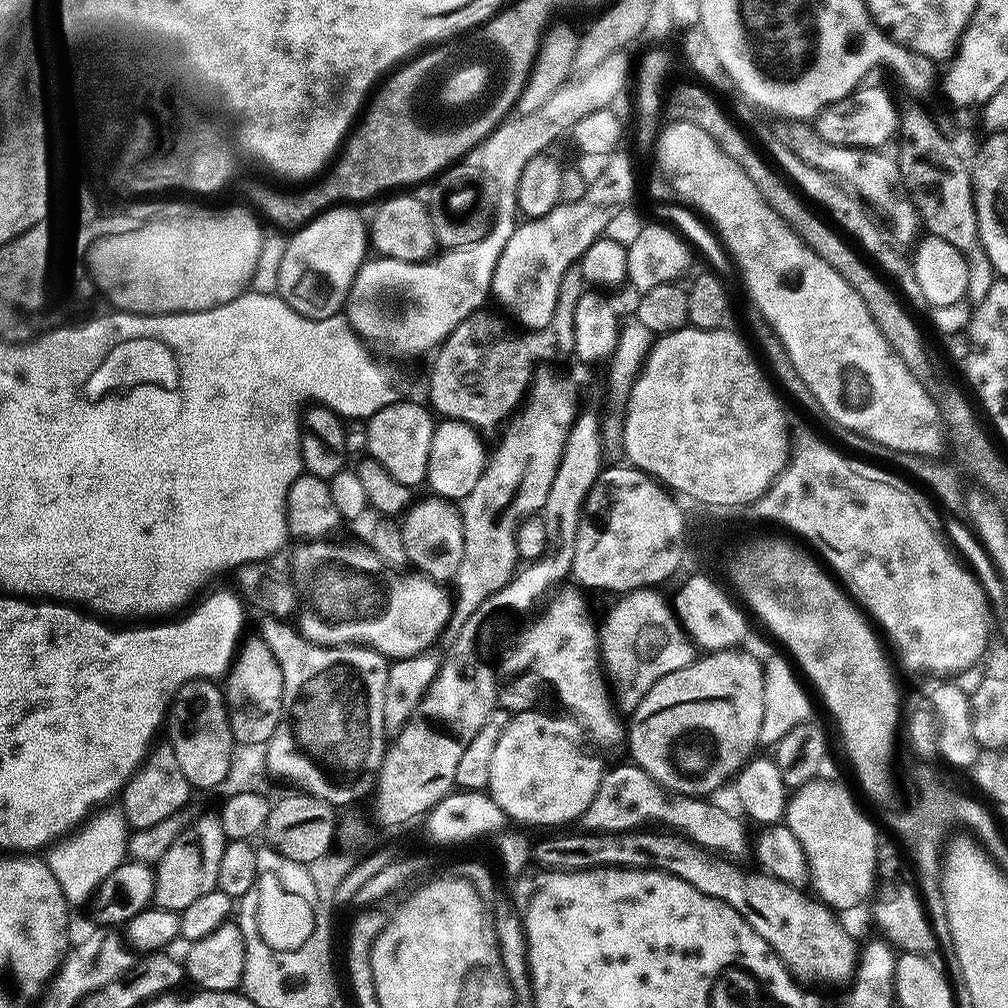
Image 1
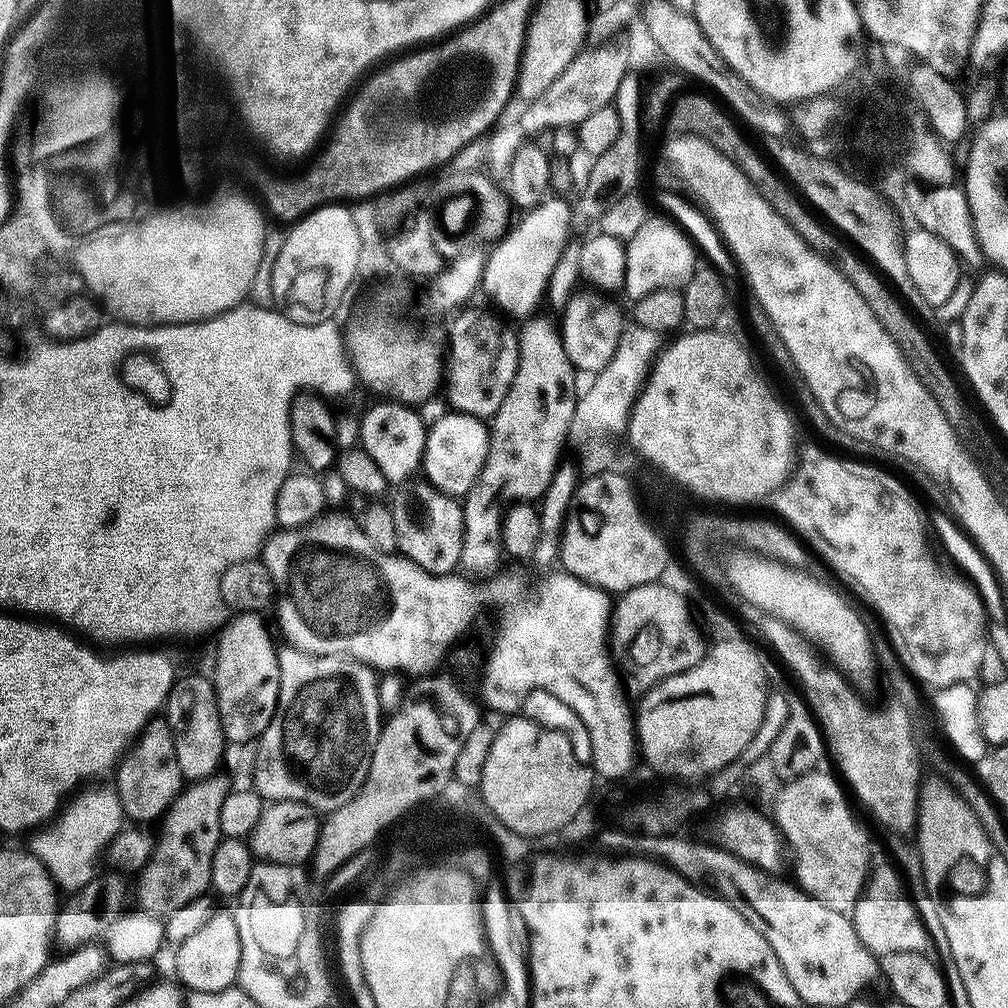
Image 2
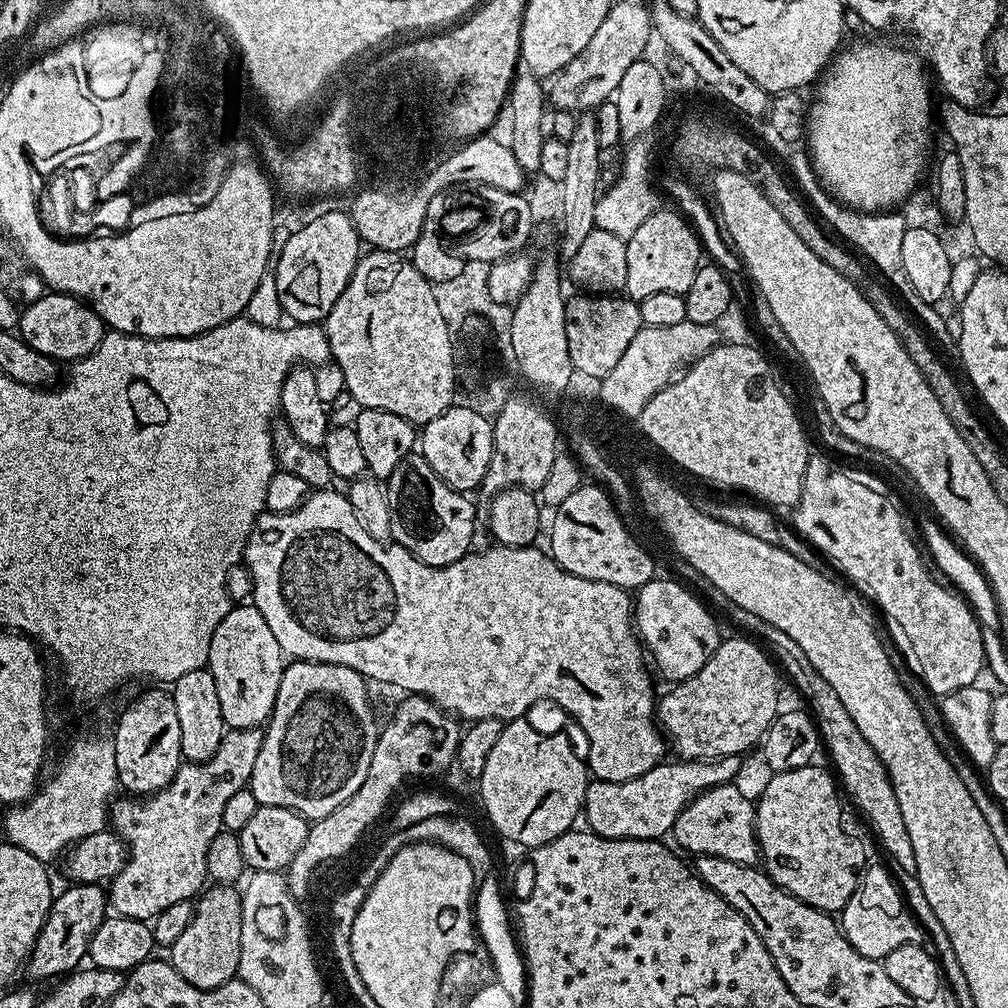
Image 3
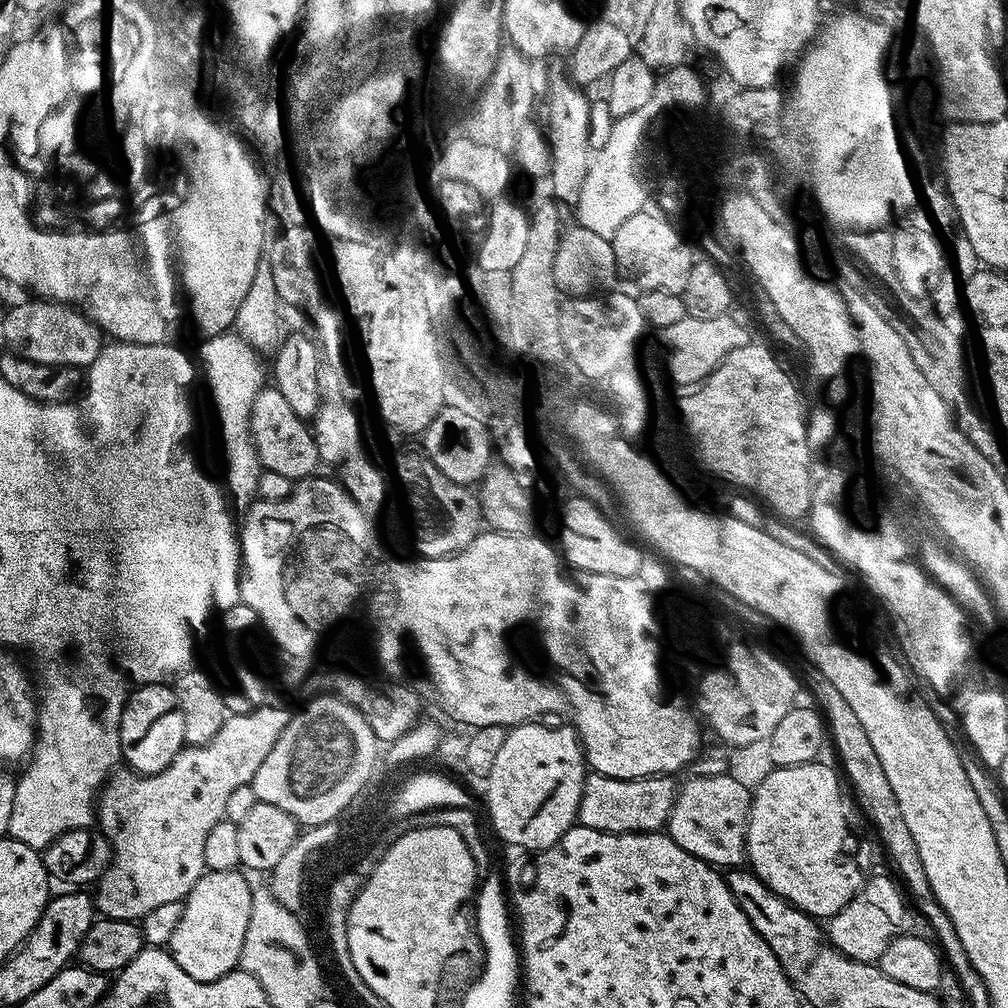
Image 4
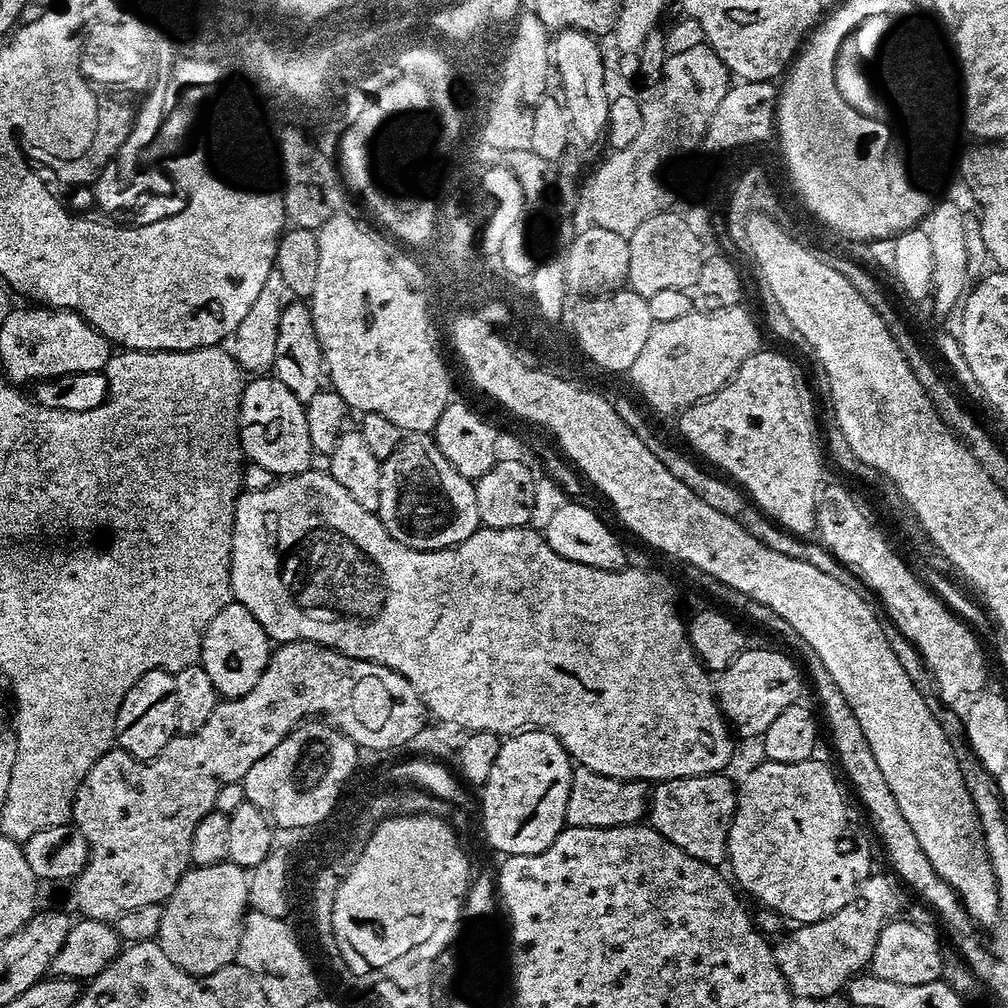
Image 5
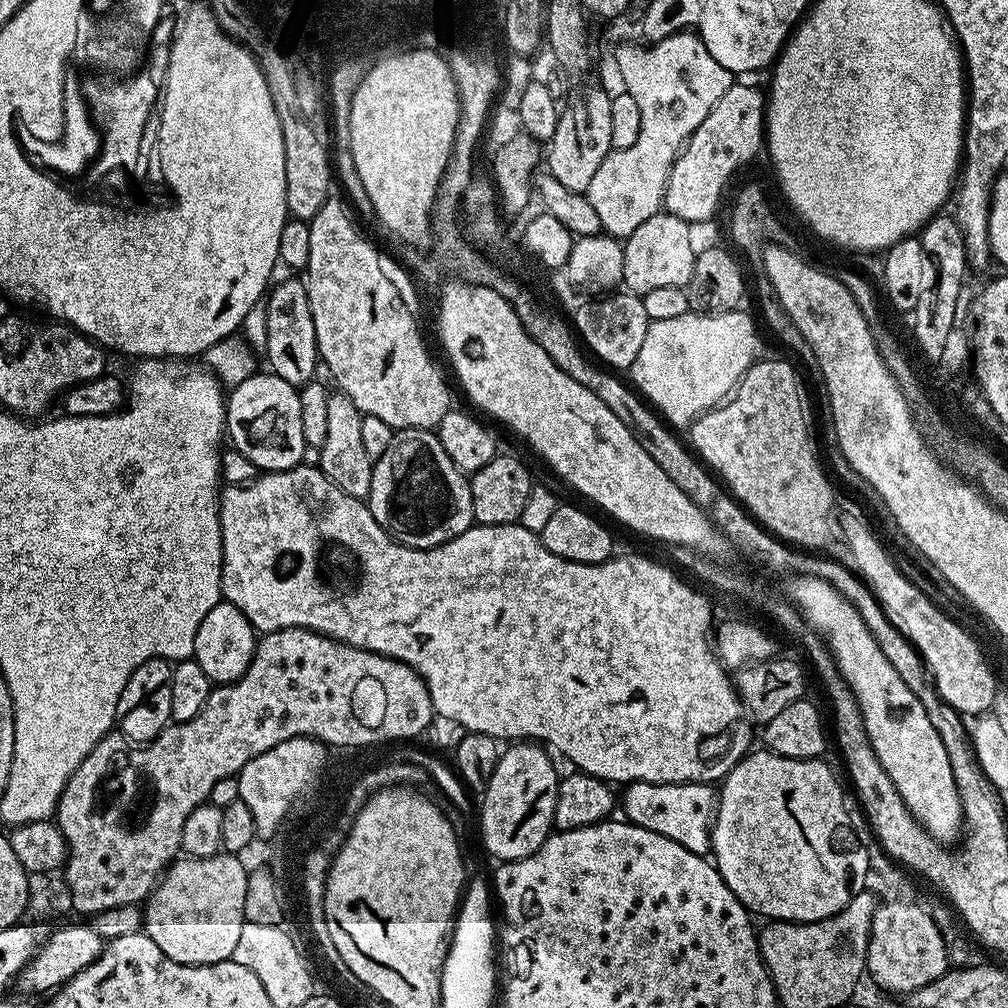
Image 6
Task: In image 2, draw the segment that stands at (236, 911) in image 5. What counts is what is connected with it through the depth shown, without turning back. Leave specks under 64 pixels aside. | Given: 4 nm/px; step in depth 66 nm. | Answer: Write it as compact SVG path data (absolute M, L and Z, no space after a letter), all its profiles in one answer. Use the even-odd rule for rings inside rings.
M213 911L206 922L186 942L175 949L175 979L185 988L193 988L199 992L220 992L224 988L233 987L240 975L240 939L236 917L231 911Z

